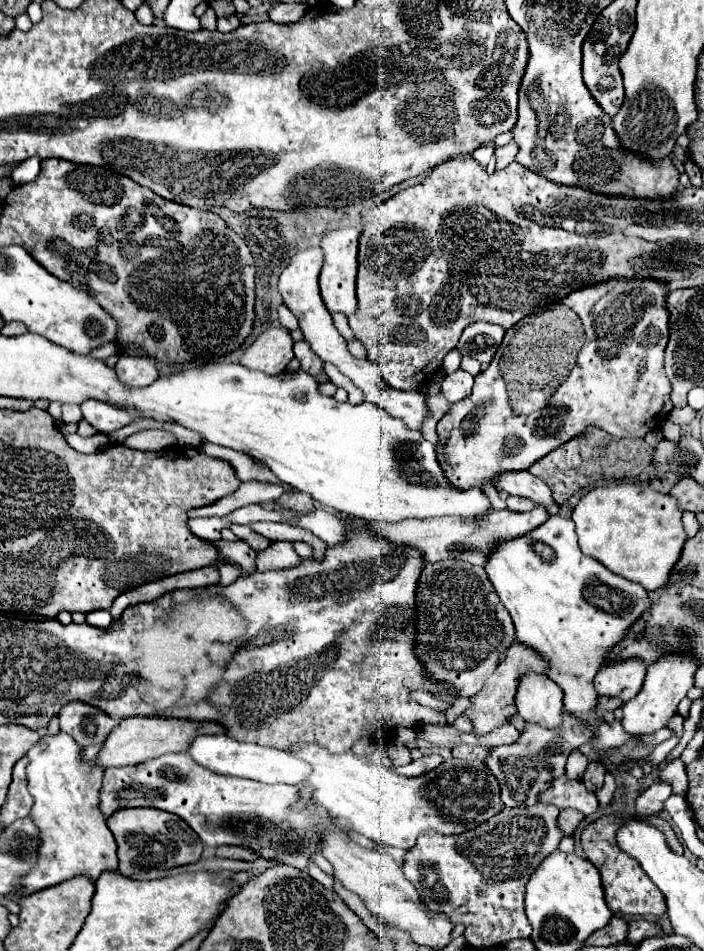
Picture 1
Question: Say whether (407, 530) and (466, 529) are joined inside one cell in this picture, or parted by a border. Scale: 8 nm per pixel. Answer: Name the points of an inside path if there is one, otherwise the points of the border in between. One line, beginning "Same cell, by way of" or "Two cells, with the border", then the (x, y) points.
Same cell, by way of (437, 530)

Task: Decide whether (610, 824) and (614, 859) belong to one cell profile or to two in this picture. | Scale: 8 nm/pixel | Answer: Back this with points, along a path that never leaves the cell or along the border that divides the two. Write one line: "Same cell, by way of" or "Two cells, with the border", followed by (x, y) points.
Same cell, by way of (598, 842)

